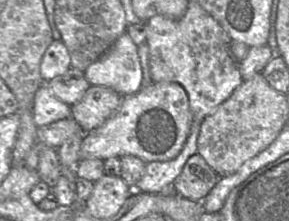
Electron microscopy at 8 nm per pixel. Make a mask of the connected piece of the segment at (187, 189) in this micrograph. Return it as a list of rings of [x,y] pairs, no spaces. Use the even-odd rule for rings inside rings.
[[[196,153],[187,160],[172,188],[181,197],[202,202],[219,179],[220,176]]]

